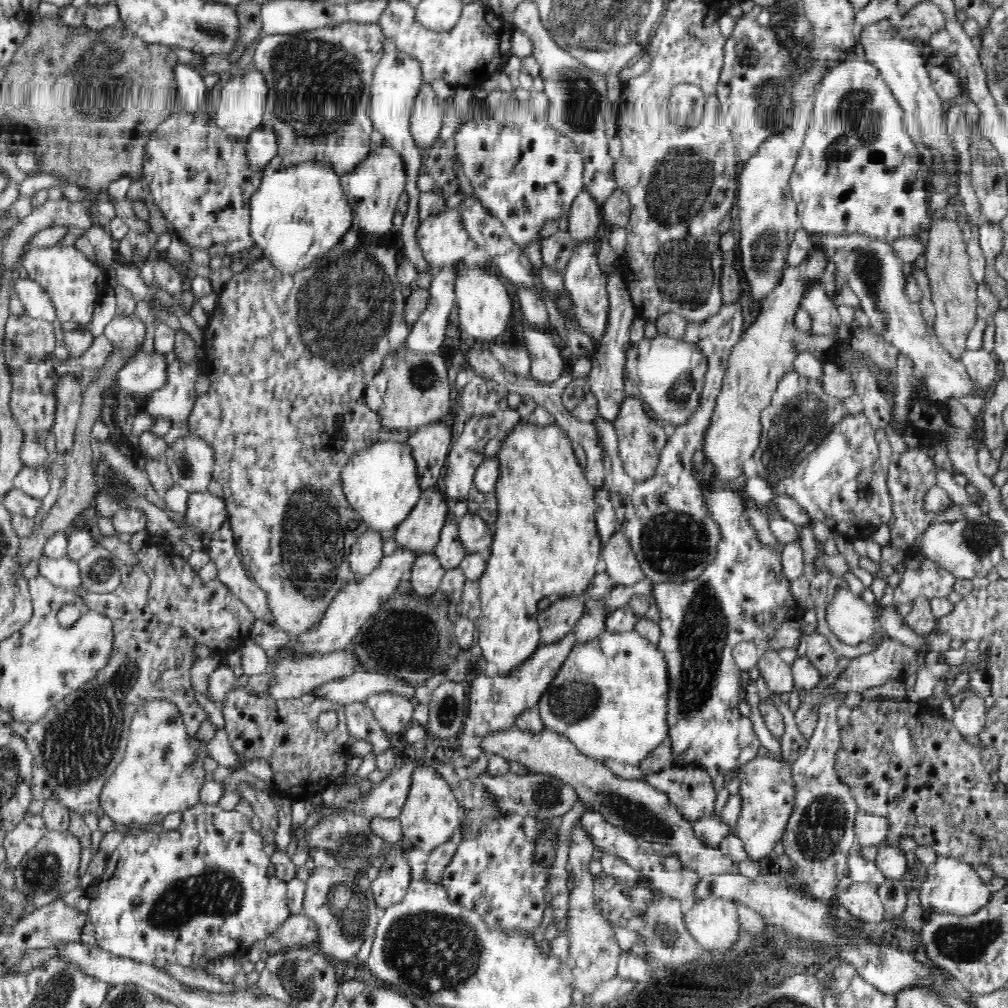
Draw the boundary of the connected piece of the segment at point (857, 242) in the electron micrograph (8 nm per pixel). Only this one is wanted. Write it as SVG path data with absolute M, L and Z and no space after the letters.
M808 233L813 250L823 252L827 261L834 262L836 276L844 276L848 286L859 298L860 308L869 318L873 332L893 344L900 353L907 355L914 364L918 375L924 374L932 401L944 403L949 398L970 394L983 394L968 377L966 367L960 359L951 357L938 342L935 330L928 325L920 310L908 300L905 293L906 279L902 271L903 261L894 253L890 243L872 239L869 236L852 233L849 235L830 235Z

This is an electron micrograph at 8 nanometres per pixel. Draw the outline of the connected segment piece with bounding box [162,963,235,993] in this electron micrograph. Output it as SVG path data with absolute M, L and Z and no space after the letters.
M167 963L167 966L164 966L162 970L170 977L192 989L209 990L214 993L233 993L235 990L235 986L231 981L224 984L224 981L208 976L201 968L182 967Z

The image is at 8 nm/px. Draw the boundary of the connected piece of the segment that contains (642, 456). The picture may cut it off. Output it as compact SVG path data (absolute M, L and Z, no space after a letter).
M624 396L613 423L618 435L617 457L621 461L625 475L636 483L643 483L644 480L650 480L656 476L660 458L669 437L666 436L662 425L648 417L642 400Z

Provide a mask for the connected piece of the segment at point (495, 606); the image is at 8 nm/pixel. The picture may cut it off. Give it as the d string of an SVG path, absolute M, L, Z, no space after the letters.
M518 420L512 428L505 432L506 438L502 440L502 448L495 457L499 468L499 476L495 483L495 496L497 508L497 520L492 526L493 538L490 548L489 557L486 559L486 568L482 572L482 576L478 578L479 588L481 589L481 613L477 616L476 628L478 628L478 640L480 648L483 652L483 657L487 662L494 662L497 666L497 674L504 674L510 672L512 668L516 668L518 664L522 664L524 660L528 660L528 656L532 656L532 652L536 650L539 641L539 624L537 621L538 616L538 603L544 598L566 597L573 595L580 595L585 593L588 589L592 576L596 574L599 569L601 561L600 550L600 536L597 532L595 524L595 490L588 483L586 478L586 470L582 469L573 448L573 443L567 432L557 424L554 425L536 425L521 424Z

